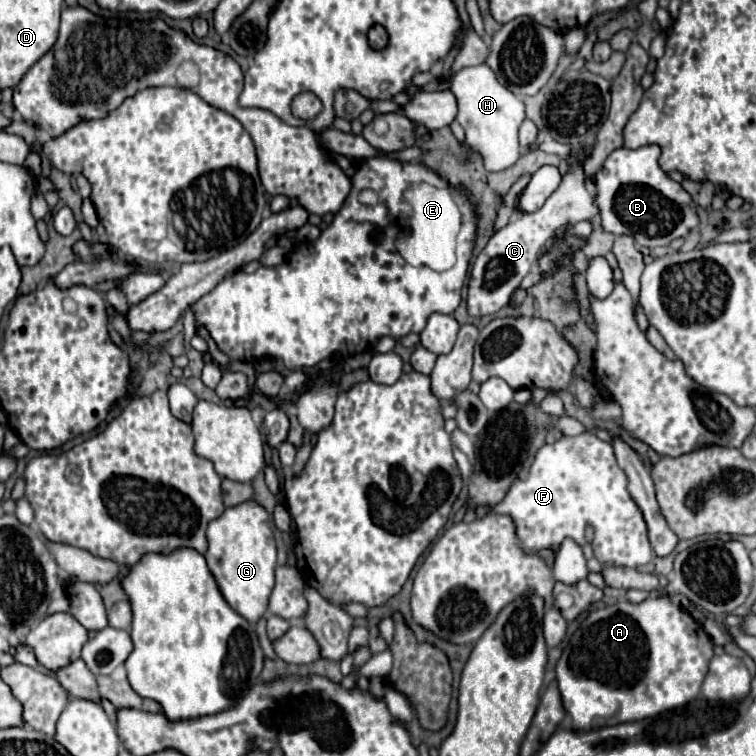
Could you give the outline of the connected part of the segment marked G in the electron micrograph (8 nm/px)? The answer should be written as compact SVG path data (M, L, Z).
M255 501L229 507L221 517L209 523L207 541L209 549L205 553L205 561L217 581L223 599L241 617L257 623L261 617L267 615L267 601L275 583L273 571L277 551L273 531L269 527L269 513Z

